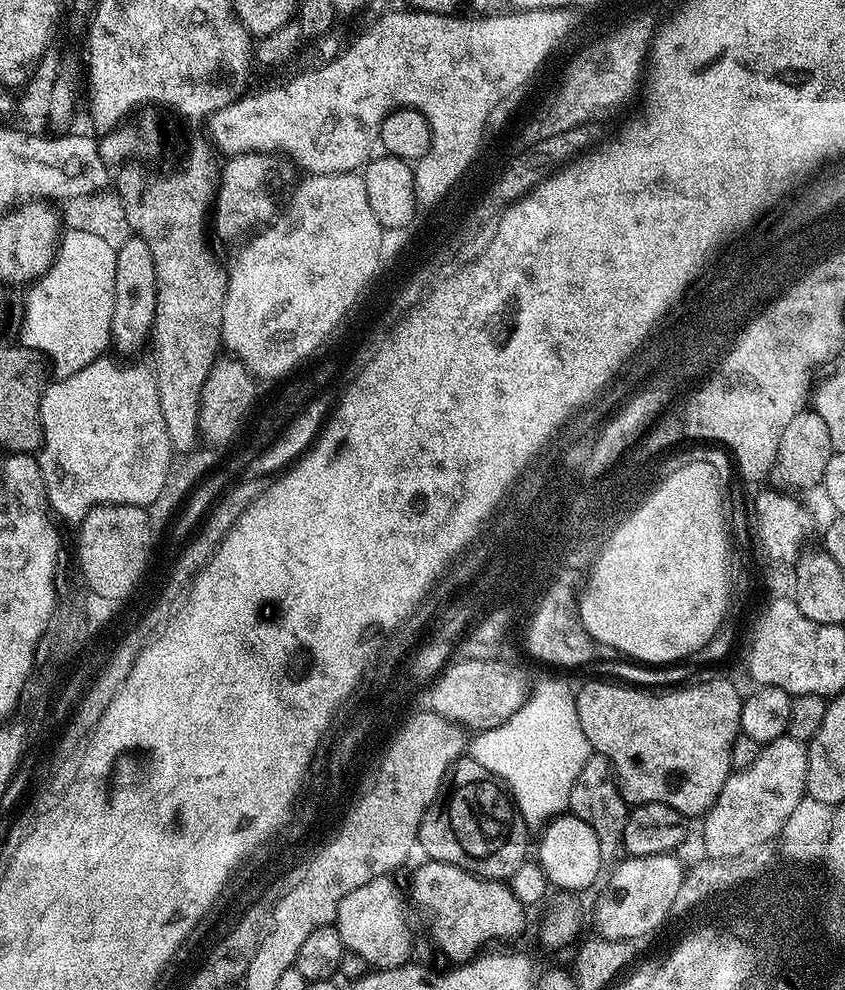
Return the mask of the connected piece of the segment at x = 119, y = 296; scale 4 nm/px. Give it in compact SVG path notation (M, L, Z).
M132 234L116 248L114 270L114 312L111 343L120 352L134 352L147 339L156 317L156 271L150 246L141 236Z

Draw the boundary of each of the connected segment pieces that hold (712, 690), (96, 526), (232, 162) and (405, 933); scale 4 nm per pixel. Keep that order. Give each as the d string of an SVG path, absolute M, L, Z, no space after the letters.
M595 678L589 684L575 689L576 705L578 706L578 722L582 722L582 734L586 734L589 746L593 753L605 756L612 764L612 771L620 786L620 793L628 805L637 804L665 804L674 810L678 810L685 818L703 817L704 813L716 803L722 786L728 780L733 771L732 747L734 738L741 735L740 730L740 705L742 703L742 692L739 692L728 680L704 680L701 684L692 684L689 688L672 688L669 692L647 692L644 688L631 688L628 682L613 682L608 678Z
M99 504L81 518L76 532L76 564L88 583L88 588L96 596L104 600L124 600L144 579L144 551L151 529L146 523L149 516L141 516L140 512L128 504Z
M242 152L223 161L218 172L214 197L216 232L222 239L236 240L243 232L251 233L267 225L277 215L278 207L276 208L276 200L272 197L272 179L276 176L276 160L275 155L267 152Z
M383 876L366 886L358 886L338 906L335 928L345 949L366 958L373 969L397 968L409 963L412 952L412 932L408 929L408 916L404 913L406 896L400 893L392 876Z

